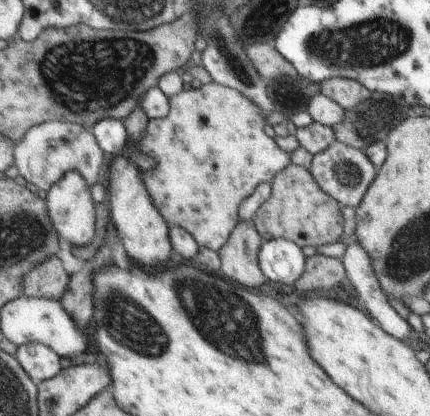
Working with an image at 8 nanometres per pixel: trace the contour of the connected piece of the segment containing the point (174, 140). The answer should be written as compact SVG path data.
M211 81L210 83L201 85L200 88L186 87L183 91L175 96L168 97L170 104L169 114L165 118L148 119L148 125L143 138L138 142L138 150L147 156L151 156L157 163L157 166L151 171L141 170L141 174L148 188L149 194L155 203L155 206L161 211L163 218L167 221L168 226L180 226L184 228L197 241L198 246L204 246L211 250L218 251L227 242L235 225L240 222L239 209L240 206L261 183L271 182L280 170L283 170L287 165L291 164L290 153L284 152L282 148L269 137L263 126L266 124L267 116L270 112L263 110L257 103L254 103L250 98L241 94L237 89Z

